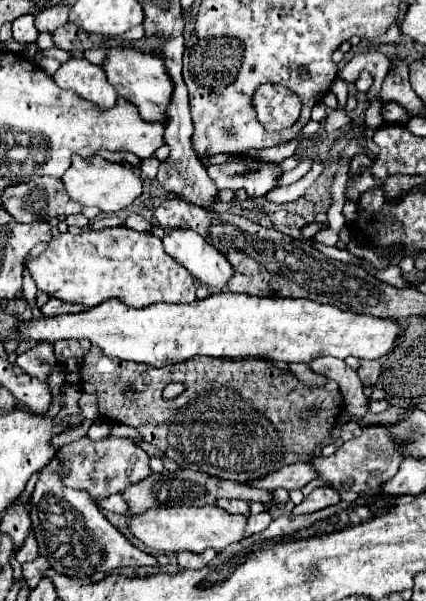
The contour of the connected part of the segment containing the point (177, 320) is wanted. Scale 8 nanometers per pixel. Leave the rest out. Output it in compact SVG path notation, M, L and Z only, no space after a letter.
M224 290L224 292L212 294L210 298L194 300L192 304L152 304L148 308L132 308L132 306L122 304L120 300L106 300L80 314L64 314L56 318L30 320L20 326L20 334L22 334L20 336L22 340L36 338L42 342L88 338L92 344L100 346L106 352L106 356L162 368L166 364L184 362L198 354L216 356L216 358L218 356L232 356L232 358L266 356L276 362L310 362L318 356L336 356L336 354L338 354L336 358L340 360L346 360L348 356L378 360L394 348L398 336L402 334L402 328L398 326L398 322L388 320L388 318L342 312L338 308L312 302L312 300L258 298L258 296L248 296L248 294L232 294Z

